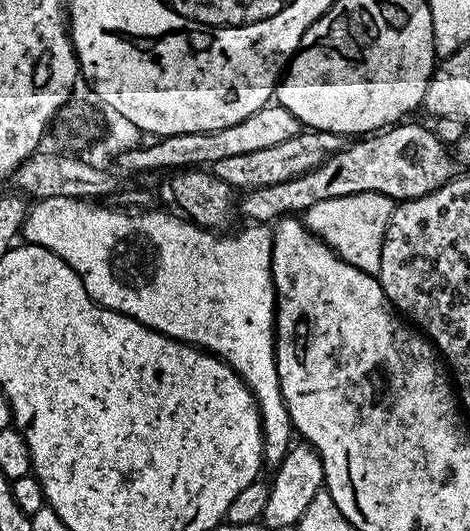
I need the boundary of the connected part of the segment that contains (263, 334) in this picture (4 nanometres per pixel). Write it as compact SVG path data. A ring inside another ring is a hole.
M50 197L33 202L22 228L23 238L27 242L37 243L39 247L50 249L58 257L62 257L62 261L66 261L66 265L70 265L70 269L78 273L84 291L90 293L90 297L98 305L109 307L112 311L120 311L123 315L138 320L143 327L161 331L162 334L169 335L180 343L190 343L194 347L199 347L201 351L208 352L209 355L216 355L223 363L230 364L239 373L244 384L251 389L256 399L256 406L260 409L260 422L264 424L265 460L272 465L279 464L285 453L290 450L290 444L294 439L294 428L282 395L276 368L276 289L272 286L272 231L264 225L248 225L245 231L240 231L237 235L228 235L232 233L215 235L191 221L185 221L179 214L167 215L164 211L156 211L157 209L140 209L133 213L128 209L115 211L112 207L98 206L102 205L93 205L87 199L67 199L66 197Z

